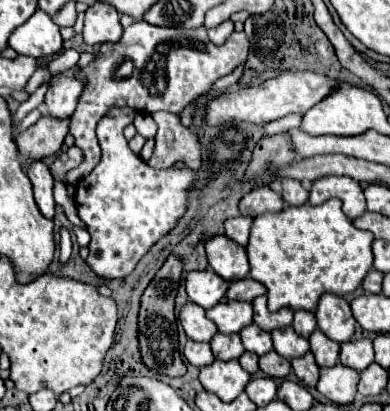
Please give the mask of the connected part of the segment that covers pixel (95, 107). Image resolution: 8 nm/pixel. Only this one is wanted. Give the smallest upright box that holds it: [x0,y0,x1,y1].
[65,20,249,184]

